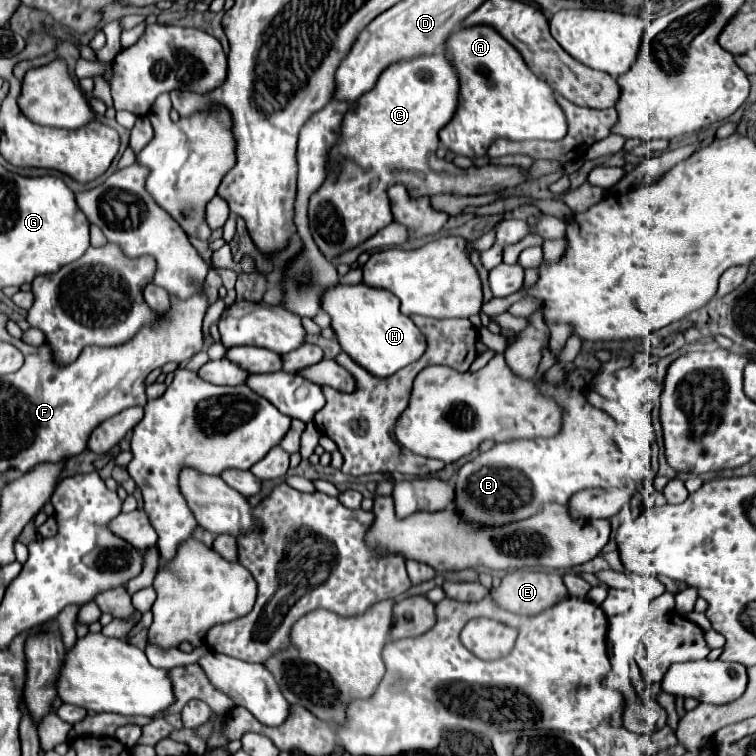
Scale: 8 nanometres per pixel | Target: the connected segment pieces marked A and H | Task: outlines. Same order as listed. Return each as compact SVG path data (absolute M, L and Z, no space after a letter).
M490 25L462 27L448 37L446 51L460 83L456 113L450 123L440 129L440 141L450 151L474 159L486 155L492 141L500 137L510 141L558 141L564 137L564 111L554 103L550 85L540 81L524 65L520 53L504 41L496 29Z
M336 283L322 295L324 297L320 297L320 307L330 315L330 327L336 333L342 351L346 351L360 367L368 369L376 377L390 377L404 365L410 365L412 361L418 361L422 357L426 349L424 335L420 333L420 329L416 329L410 317L400 313L400 301L394 293L368 287L366 283Z

